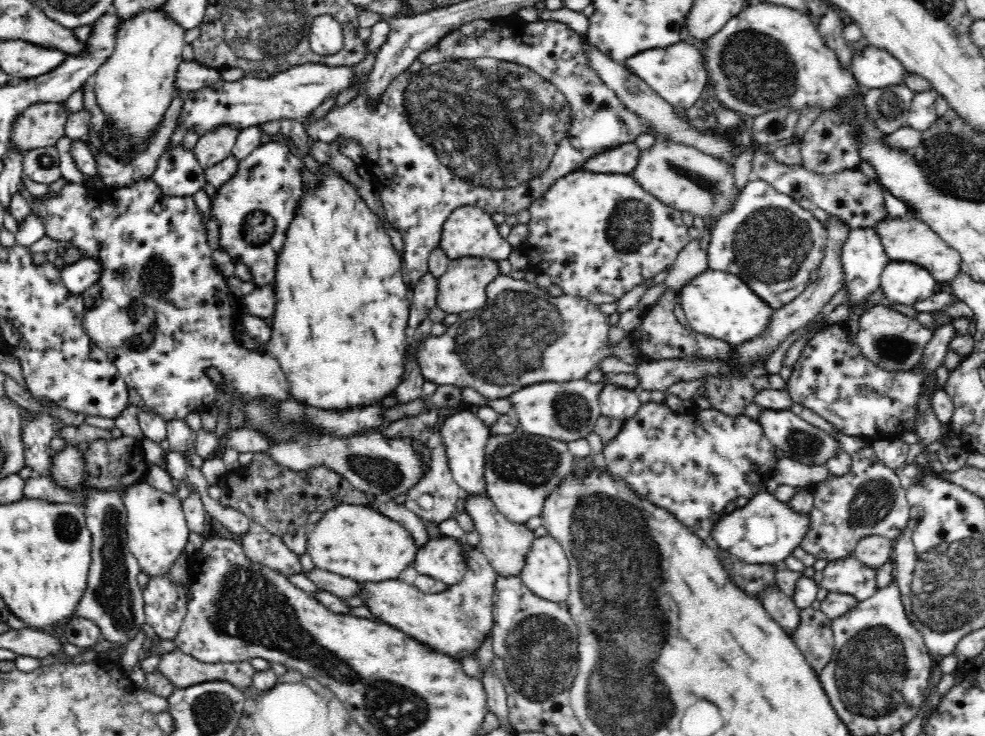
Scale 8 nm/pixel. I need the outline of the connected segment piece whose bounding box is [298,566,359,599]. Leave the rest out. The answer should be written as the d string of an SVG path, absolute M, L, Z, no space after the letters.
M314 566L310 571L300 570L298 573L302 573L310 579L320 590L330 592L340 599L354 597L359 594L359 584L352 578L344 578L342 575L322 570L317 566Z

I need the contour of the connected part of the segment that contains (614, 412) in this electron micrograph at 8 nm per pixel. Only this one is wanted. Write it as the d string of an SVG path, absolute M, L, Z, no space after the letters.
M608 383L600 389L598 396L601 414L624 421L636 414L641 404L640 397L638 391Z

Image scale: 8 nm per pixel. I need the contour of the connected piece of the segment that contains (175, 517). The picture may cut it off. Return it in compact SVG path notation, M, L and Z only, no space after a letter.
M146 480L129 485L123 496L126 507L127 548L149 576L162 576L176 562L188 542L188 523L177 495L152 487Z

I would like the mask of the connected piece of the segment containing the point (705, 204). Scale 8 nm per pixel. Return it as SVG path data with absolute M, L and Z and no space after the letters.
M657 141L647 150L642 150L638 154L638 163L629 176L666 206L672 206L681 212L686 210L693 216L710 214L712 220L724 214L724 210L732 206L740 192L734 186L734 170L696 148L668 141Z

